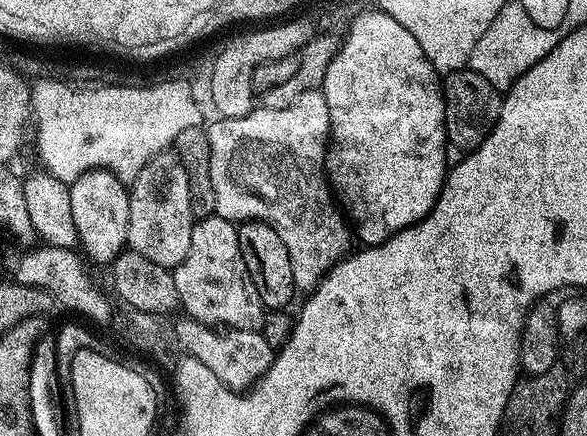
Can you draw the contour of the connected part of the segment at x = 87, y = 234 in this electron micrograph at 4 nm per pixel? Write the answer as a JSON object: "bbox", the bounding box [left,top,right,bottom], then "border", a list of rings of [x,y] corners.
{"bbox":[68,171,129,264],"border":[[[88,171],[68,184],[71,197],[71,217],[75,217],[76,242],[90,264],[112,264],[115,256],[127,247],[129,220],[129,187],[109,171]]]}

